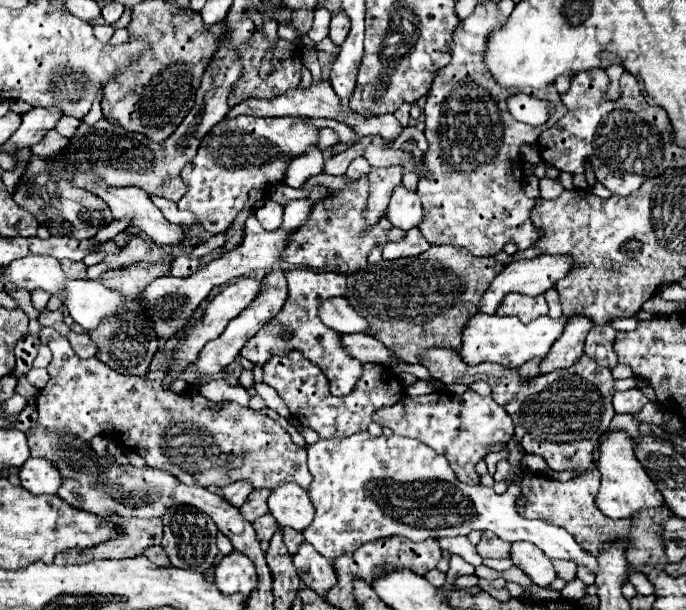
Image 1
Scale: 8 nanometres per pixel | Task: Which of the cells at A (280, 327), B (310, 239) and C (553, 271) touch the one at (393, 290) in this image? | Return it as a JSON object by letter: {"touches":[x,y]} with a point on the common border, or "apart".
{"A":{"touches":[347,285]},"B":{"touches":[358,270]},"C":{"touches":[487,288]}}

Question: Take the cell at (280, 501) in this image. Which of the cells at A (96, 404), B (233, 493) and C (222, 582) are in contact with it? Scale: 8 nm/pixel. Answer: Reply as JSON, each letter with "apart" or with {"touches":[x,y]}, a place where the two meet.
{"A":{"touches":[290,481]},"B":"apart","C":"apart"}

